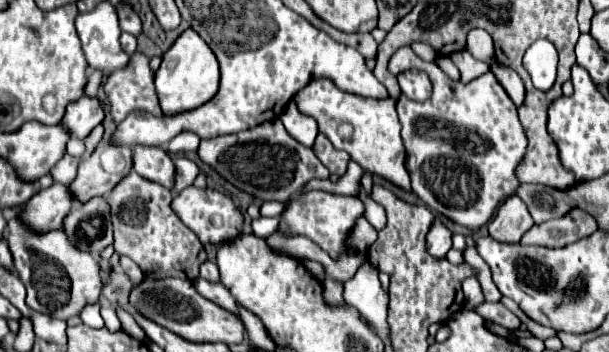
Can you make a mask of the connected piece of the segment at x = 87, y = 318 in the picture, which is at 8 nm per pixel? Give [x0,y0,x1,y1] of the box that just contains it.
[80,305,104,327]

